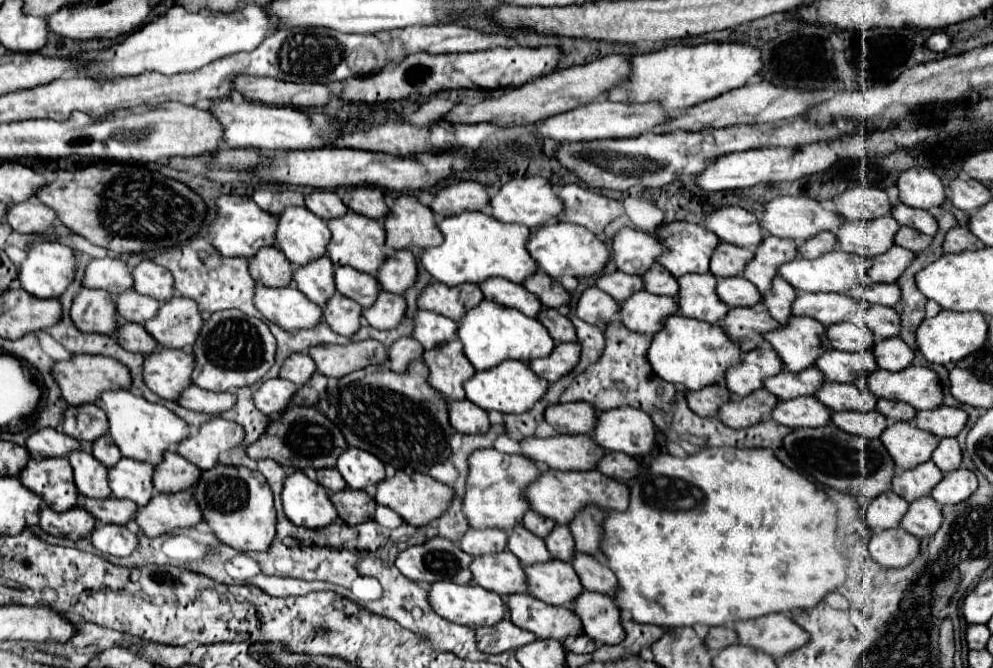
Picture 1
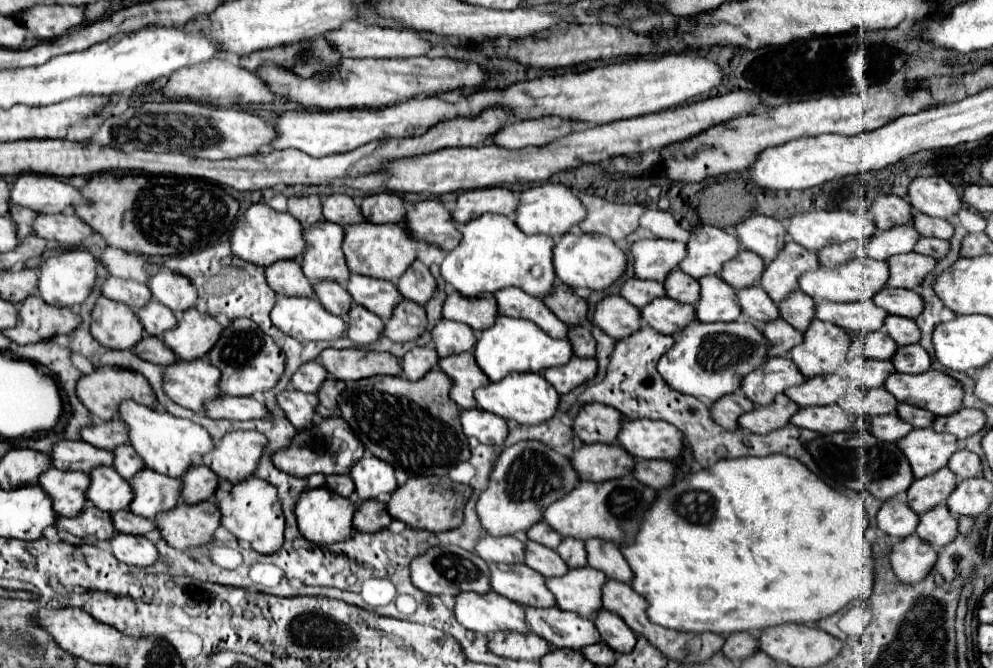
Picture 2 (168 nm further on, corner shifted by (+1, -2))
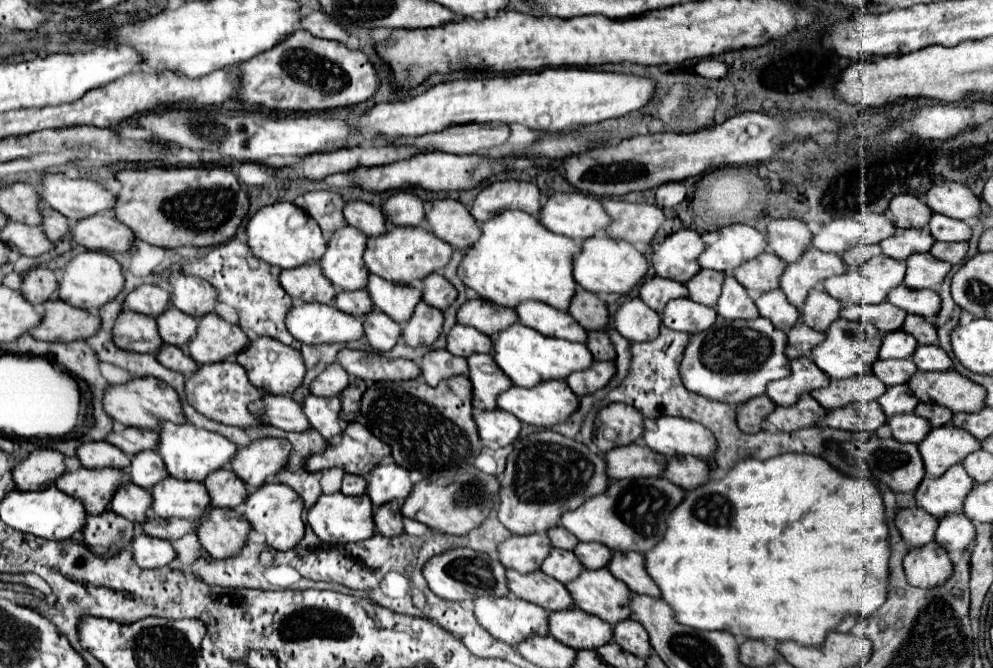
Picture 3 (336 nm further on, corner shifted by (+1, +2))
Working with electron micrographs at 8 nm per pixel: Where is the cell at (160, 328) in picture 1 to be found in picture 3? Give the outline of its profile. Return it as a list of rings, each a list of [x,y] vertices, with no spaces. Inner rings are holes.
[[[210,312],[198,318],[196,336],[186,344],[186,350],[196,364],[210,364],[234,356],[248,342],[250,340],[240,326],[230,324],[218,314]]]

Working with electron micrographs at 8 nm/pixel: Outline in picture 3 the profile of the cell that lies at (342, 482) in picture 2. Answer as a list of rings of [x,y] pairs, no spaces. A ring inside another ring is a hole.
[[[344,474],[342,478],[342,494],[348,496],[360,496],[366,490],[366,480],[364,476],[356,476],[356,474]]]

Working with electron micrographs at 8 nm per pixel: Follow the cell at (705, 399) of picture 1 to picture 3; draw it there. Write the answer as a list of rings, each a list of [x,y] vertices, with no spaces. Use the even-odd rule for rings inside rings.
[[[766,396],[750,398],[748,402],[740,404],[736,410],[736,424],[742,432],[758,432],[762,428],[764,416],[768,416],[776,406],[766,400]]]

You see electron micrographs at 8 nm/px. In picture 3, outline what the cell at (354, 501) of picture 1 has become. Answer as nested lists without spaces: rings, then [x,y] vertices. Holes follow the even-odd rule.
[[[396,500],[376,506],[374,514],[372,514],[374,526],[380,534],[384,536],[398,536],[402,534],[402,514],[400,514],[400,504]]]

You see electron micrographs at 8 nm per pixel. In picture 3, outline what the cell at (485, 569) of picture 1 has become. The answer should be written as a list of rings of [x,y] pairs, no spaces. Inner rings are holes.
[[[506,570],[508,588],[514,596],[524,598],[532,604],[542,606],[544,610],[566,610],[572,608],[572,598],[562,582],[546,576],[544,572],[530,572],[520,574],[516,570]]]

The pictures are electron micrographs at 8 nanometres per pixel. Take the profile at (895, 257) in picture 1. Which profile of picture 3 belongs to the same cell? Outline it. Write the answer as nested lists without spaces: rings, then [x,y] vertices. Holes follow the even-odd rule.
[[[932,254],[908,256],[904,284],[908,288],[914,288],[914,290],[936,288],[944,280],[944,276],[950,272],[950,268],[952,266],[948,262],[938,260]]]

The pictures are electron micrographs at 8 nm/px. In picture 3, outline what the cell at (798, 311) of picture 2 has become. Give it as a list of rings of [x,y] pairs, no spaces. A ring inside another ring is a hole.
[[[810,290],[802,308],[800,308],[800,318],[806,326],[812,330],[824,332],[832,320],[838,318],[842,304],[832,300],[824,290]]]

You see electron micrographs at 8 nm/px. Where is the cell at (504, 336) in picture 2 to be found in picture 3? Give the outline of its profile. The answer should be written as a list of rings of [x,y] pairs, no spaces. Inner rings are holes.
[[[520,322],[498,332],[494,346],[492,346],[492,358],[496,360],[498,368],[516,386],[532,386],[542,380],[554,380],[554,378],[564,380],[564,376],[568,376],[580,368],[588,368],[588,364],[592,364],[592,354],[588,352],[586,344],[570,342],[570,340],[562,340],[562,338],[550,338]]]

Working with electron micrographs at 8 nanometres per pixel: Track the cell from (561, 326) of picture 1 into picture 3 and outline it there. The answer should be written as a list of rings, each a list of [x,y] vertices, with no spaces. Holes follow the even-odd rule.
[[[604,330],[588,332],[586,346],[592,352],[594,360],[612,360],[612,356],[616,356],[616,352],[612,348],[612,342],[610,342],[610,338],[608,338],[608,334]]]

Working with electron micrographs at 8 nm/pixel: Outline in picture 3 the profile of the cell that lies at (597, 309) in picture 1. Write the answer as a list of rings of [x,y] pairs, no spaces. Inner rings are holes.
[[[640,298],[626,300],[614,314],[614,330],[630,342],[654,340],[660,330],[660,316]]]

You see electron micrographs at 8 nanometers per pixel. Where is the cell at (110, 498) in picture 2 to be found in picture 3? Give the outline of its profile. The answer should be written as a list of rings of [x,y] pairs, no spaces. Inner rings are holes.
[[[126,482],[116,488],[116,492],[110,500],[110,510],[114,510],[118,516],[124,516],[126,520],[138,524],[140,520],[146,520],[148,504],[152,504],[150,492],[132,482]]]

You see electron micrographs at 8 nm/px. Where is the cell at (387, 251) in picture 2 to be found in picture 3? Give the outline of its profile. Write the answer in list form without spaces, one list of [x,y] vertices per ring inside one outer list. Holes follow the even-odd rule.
[[[392,226],[380,236],[368,238],[366,252],[364,252],[364,264],[370,270],[370,274],[376,274],[390,282],[402,282],[410,284],[416,280],[422,280],[426,274],[442,270],[452,256],[452,246],[428,232],[426,226]]]

